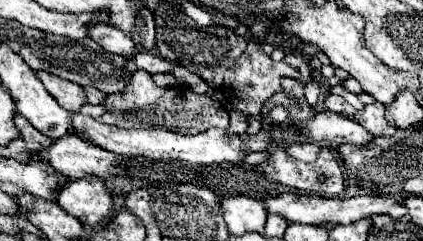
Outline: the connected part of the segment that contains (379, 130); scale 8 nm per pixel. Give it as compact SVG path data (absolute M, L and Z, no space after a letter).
M381 102L367 104L363 110L355 114L355 120L371 134L371 136L393 136L395 128L385 120L385 106Z

